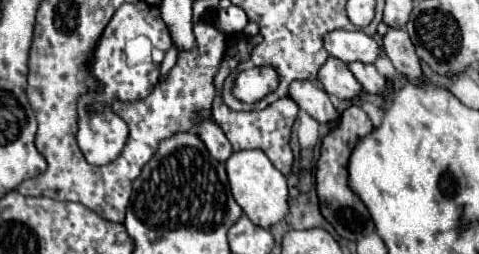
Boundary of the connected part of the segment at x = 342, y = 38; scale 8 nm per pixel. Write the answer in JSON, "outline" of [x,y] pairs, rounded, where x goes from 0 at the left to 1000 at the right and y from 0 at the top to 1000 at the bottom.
{"outline":[[[691,122],[678,138],[678,193],[687,217],[712,232],[716,248],[783,248],[791,224],[791,177],[779,146],[758,122]]]}

